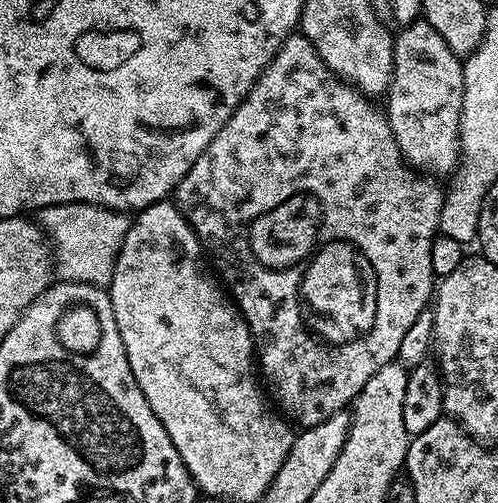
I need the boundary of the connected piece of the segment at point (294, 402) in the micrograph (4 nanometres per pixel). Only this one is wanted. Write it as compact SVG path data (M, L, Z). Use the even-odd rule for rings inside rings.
M293 32L278 48L278 52L270 60L270 64L262 72L262 76L258 76L258 80L252 85L248 95L240 101L238 108L230 116L230 120L226 120L226 124L222 124L222 128L214 136L214 140L210 140L210 144L206 144L202 156L198 156L198 160L194 160L190 172L186 172L186 176L182 176L182 180L176 185L174 191L176 207L184 213L184 219L192 225L192 231L196 234L196 239L199 240L201 247L206 251L210 262L210 257L212 257L211 265L214 270L214 265L216 265L215 273L222 279L223 285L227 287L236 305L240 307L244 319L248 321L254 343L254 354L258 359L258 370L274 402L274 397L276 397L275 405L300 428L322 424L322 420L334 416L334 412L351 407L352 403L356 401L358 392L362 392L362 388L366 388L366 380L370 380L370 376L374 376L374 372L378 372L378 368L382 368L387 362L391 362L397 357L402 338L414 324L414 320L418 319L418 314L429 309L430 299L434 294L432 243L440 225L440 213L443 210L446 190L445 187L442 188L435 182L435 180L437 181L435 177L416 178L412 182L413 207L408 206L409 167L400 156L398 140L394 140L394 132L388 123L387 113L381 107L379 110L372 102L375 101L369 95L360 93L356 87L338 77L324 63L322 56L318 56L314 44L310 44L308 38L299 32ZM298 200L300 200L298 206L302 210L296 210L298 220L294 220L294 226L300 224L300 220L302 220L302 224L300 224L302 232L298 232L298 234L302 234L302 240L306 238L306 252L288 264L264 262L254 246L256 224L262 218L272 216L274 210L278 210L280 206L286 206L290 202L294 206L294 202L298 202Z

